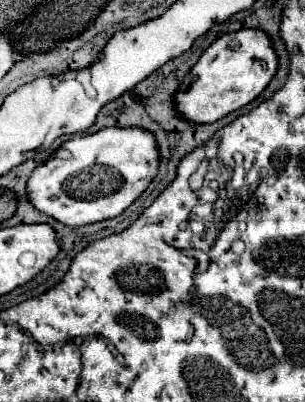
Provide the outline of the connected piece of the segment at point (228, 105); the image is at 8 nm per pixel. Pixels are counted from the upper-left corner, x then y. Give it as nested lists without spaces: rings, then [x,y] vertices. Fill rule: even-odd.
[[[239,30],[217,38],[189,70],[175,92],[175,112],[195,124],[211,124],[253,102],[277,72],[277,54],[261,30]]]

